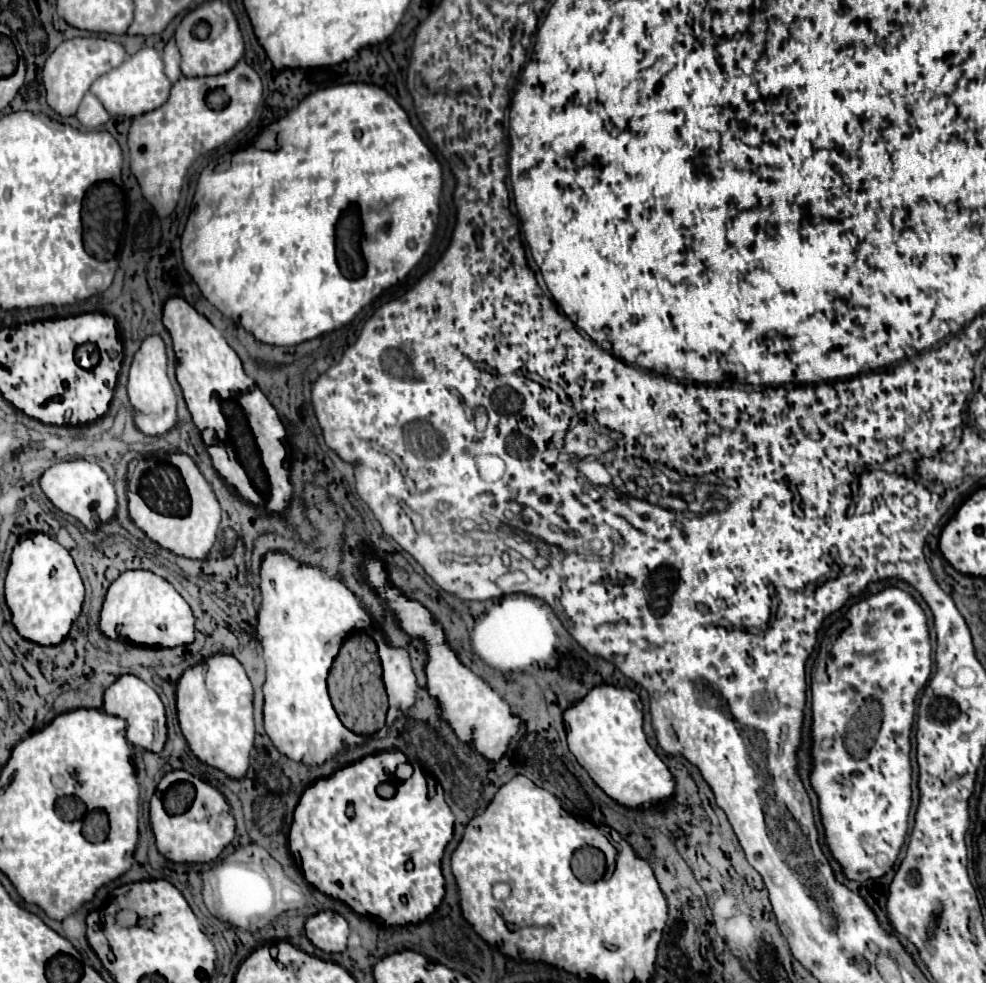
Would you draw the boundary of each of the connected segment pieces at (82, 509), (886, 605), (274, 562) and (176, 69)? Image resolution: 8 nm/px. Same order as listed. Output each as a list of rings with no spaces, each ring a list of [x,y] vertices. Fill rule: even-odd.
[[[68,460],[52,464],[40,478],[42,492],[48,496],[48,500],[60,508],[62,512],[74,516],[80,520],[88,530],[96,530],[102,522],[108,522],[116,514],[116,490],[108,474],[96,464],[88,460]],[[108,502],[106,508],[98,508],[98,504]]]
[[[886,588],[878,594],[872,594],[860,602],[856,602],[848,612],[846,618],[850,620],[850,626],[846,632],[838,634],[836,642],[832,644],[828,656],[826,656],[826,682],[820,680],[812,680],[818,682],[818,754],[850,754],[850,758],[854,758],[856,764],[852,764],[852,768],[848,768],[848,772],[844,770],[844,776],[840,776],[840,810],[842,810],[842,822],[844,822],[844,830],[842,830],[842,844],[840,844],[840,860],[838,864],[842,866],[842,872],[848,880],[856,880],[856,882],[866,882],[866,880],[876,880],[880,876],[884,876],[896,862],[898,852],[906,840],[906,832],[908,832],[908,812],[910,812],[910,730],[912,730],[912,722],[914,722],[914,710],[916,710],[916,694],[918,690],[928,682],[930,670],[932,670],[932,658],[930,658],[930,636],[928,636],[928,626],[926,626],[926,616],[924,610],[916,604],[916,600],[906,594],[900,588]],[[868,702],[878,702],[880,704],[880,716],[874,716],[876,720],[872,722],[872,716],[862,716],[858,718],[858,710],[862,710]]]
[[[286,552],[266,554],[260,576],[262,608],[258,612],[258,641],[268,668],[264,682],[264,728],[274,746],[290,760],[308,766],[322,766],[324,762],[342,754],[346,750],[346,738],[350,738],[350,730],[342,726],[328,698],[328,670],[348,634],[352,634],[356,628],[363,630],[370,625],[373,627],[373,620],[366,608],[338,578],[326,576],[316,568],[302,566]]]
[[[170,40],[162,52],[162,60],[166,64],[166,76],[170,78],[170,82],[176,82],[182,72],[180,72],[180,54],[178,54],[178,48],[174,44],[174,40]]]

